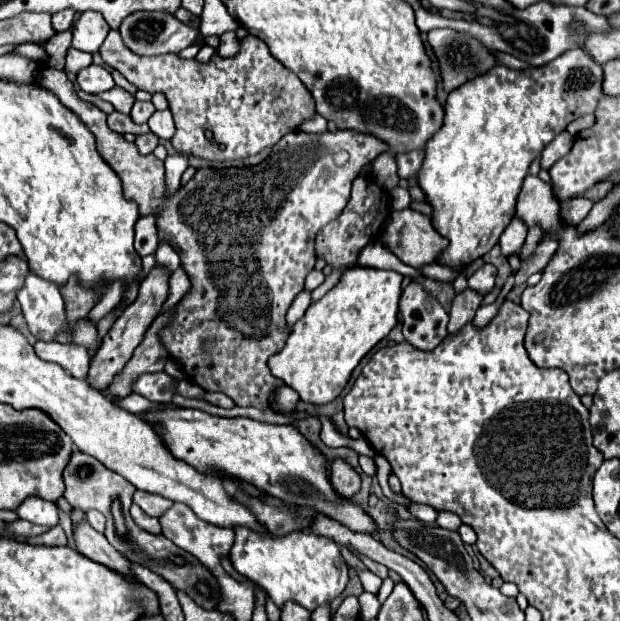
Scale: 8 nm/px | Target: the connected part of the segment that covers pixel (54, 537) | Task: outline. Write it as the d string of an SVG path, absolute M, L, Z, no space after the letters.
M55 526L51 530L47 530L41 536L33 536L27 540L29 544L45 544L45 546L65 546L67 544L67 536L63 532L61 526Z

